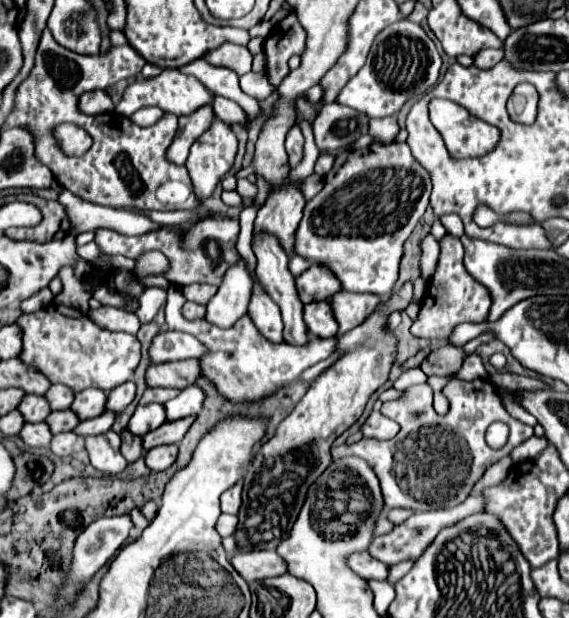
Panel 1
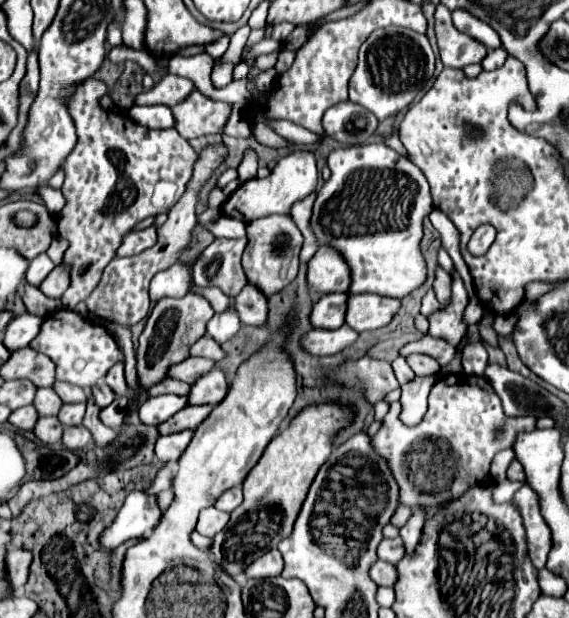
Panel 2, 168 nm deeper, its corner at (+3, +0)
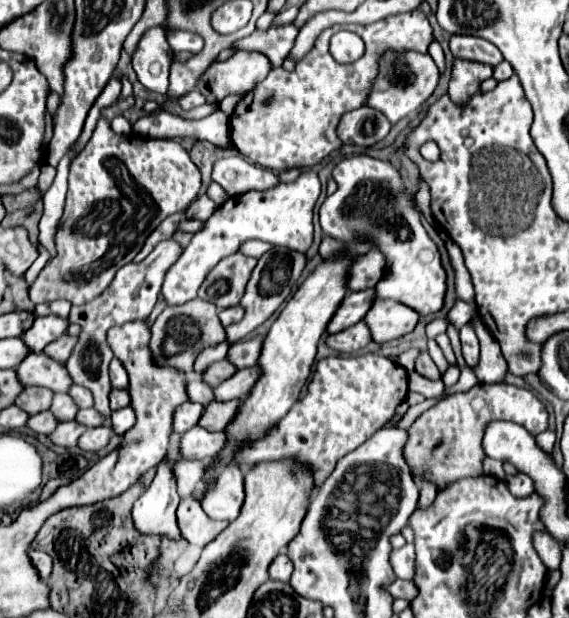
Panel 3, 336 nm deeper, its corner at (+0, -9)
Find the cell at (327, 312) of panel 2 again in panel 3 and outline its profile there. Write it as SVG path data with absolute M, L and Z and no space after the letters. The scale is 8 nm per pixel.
M374 288L362 292L348 292L344 296L344 302L338 306L332 320L328 322L328 334L346 330L346 326L354 326L356 322L360 322L372 304L372 298L374 298Z

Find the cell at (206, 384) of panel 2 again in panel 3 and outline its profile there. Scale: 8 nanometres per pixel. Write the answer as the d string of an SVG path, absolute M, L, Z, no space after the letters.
M258 366L238 370L234 376L224 380L220 386L214 388L214 400L216 402L228 402L228 400L242 400L250 392L258 378Z

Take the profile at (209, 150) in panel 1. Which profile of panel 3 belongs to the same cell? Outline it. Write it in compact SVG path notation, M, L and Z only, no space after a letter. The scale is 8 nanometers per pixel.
M168 238L162 240L150 254L146 260L134 264L126 264L122 270L118 270L118 274L114 276L114 280L110 282L110 286L106 288L106 294L100 294L98 298L94 298L94 302L82 304L82 306L72 306L70 312L70 322L76 322L82 326L82 332L78 336L78 344L70 356L68 366L68 374L74 380L74 384L78 386L86 386L92 396L94 396L94 408L104 416L110 418L110 408L108 408L108 394L112 390L110 380L108 380L108 364L114 358L110 346L106 344L106 330L110 330L112 326L120 326L124 322L134 322L134 320L146 320L148 314L152 312L156 300L158 300L158 292L160 286L164 282L166 272L170 270L170 266L182 256L182 246L178 240Z

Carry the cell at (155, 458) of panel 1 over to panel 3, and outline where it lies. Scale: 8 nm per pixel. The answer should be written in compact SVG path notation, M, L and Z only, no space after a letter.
M194 426L194 430L182 434L180 456L190 460L208 460L220 452L224 440L224 432L208 432L200 426Z

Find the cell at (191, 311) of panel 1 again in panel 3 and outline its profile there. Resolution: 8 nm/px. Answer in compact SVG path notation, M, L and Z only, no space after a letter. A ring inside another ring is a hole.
M194 298L182 306L166 306L162 314L156 318L156 322L152 324L150 332L152 332L152 338L148 346L152 352L154 364L170 366L170 368L182 370L184 374L194 372L194 358L200 354L200 350L226 340L226 332L218 322L218 312L214 304L200 298ZM166 352L178 352L178 354L168 356Z

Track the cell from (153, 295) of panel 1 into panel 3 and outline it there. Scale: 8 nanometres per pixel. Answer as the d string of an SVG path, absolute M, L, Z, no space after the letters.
M304 170L294 182L278 184L270 190L250 190L240 196L228 198L204 224L200 232L194 234L192 242L186 246L180 260L168 270L162 284L162 296L166 304L186 304L196 298L200 284L206 274L226 256L238 252L240 244L250 238L258 238L276 246L286 246L292 250L306 252L312 244L312 216L314 206L320 196L320 180L316 172Z

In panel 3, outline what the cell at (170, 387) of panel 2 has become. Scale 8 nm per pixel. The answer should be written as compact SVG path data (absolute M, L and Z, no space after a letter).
M188 378L188 382L186 382L186 392L188 392L188 400L192 400L192 402L202 402L204 406L214 400L212 388L206 386L204 382L200 382L198 378Z

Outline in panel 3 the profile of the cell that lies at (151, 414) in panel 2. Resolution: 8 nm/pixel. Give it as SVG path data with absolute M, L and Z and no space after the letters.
M184 402L184 406L178 406L178 410L174 412L174 432L182 434L196 426L198 418L202 416L202 410L204 406L196 402Z

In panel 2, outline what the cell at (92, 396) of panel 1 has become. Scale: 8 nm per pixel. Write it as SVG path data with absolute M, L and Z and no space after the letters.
M103 381L91 389L91 395L95 397L95 403L97 403L99 407L107 407L107 405L111 405L113 399L115 399L115 393L113 393Z

